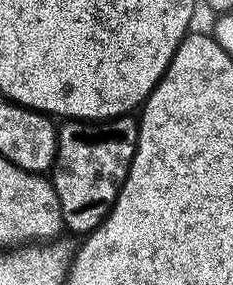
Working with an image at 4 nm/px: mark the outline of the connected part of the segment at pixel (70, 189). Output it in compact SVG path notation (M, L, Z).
M136 117L106 118L103 122L65 120L57 132L57 158L51 181L59 196L61 221L80 232L97 229L104 222L129 171L137 147Z

